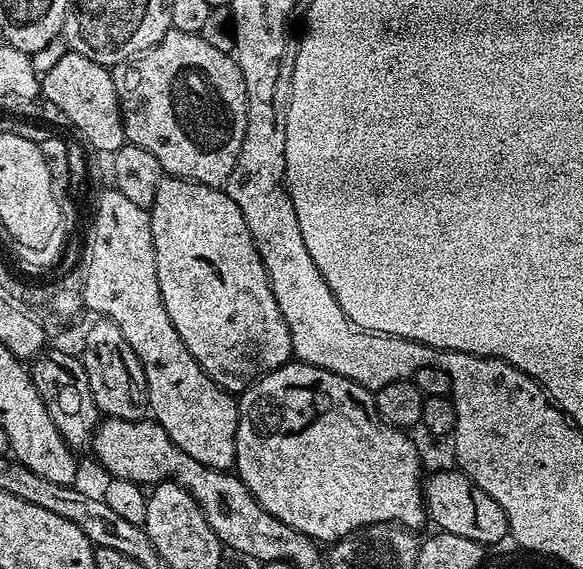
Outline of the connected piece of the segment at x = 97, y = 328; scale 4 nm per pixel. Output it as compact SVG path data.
M99 317L95 320L91 327L86 328L86 345L81 354L94 406L106 416L138 420L142 416L142 407L148 402L142 364L112 318Z

